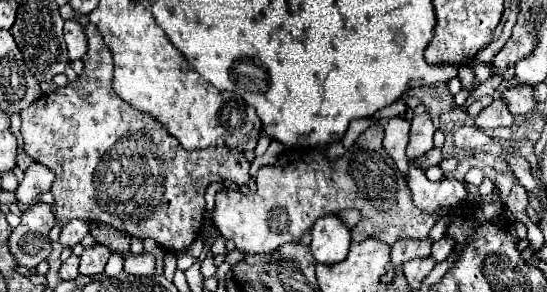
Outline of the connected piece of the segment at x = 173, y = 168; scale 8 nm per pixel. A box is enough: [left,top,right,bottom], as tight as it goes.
[20,24,250,252]

